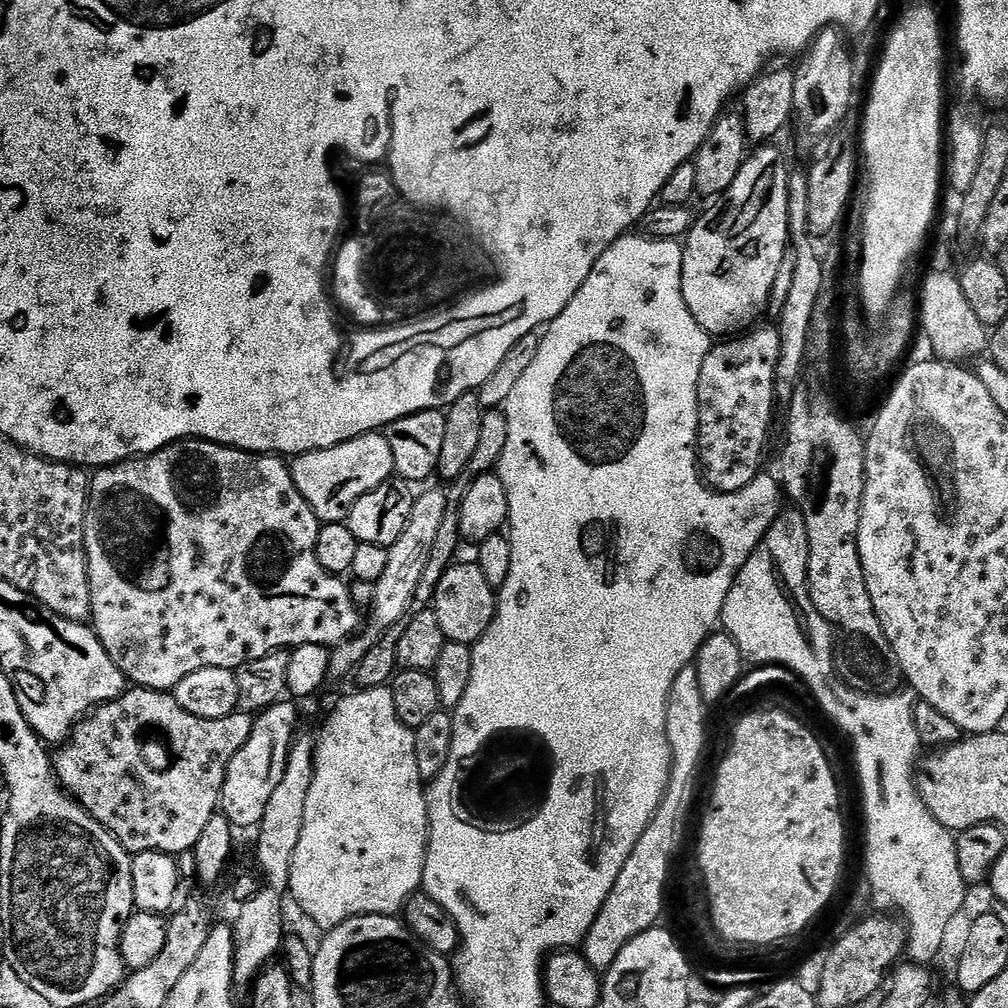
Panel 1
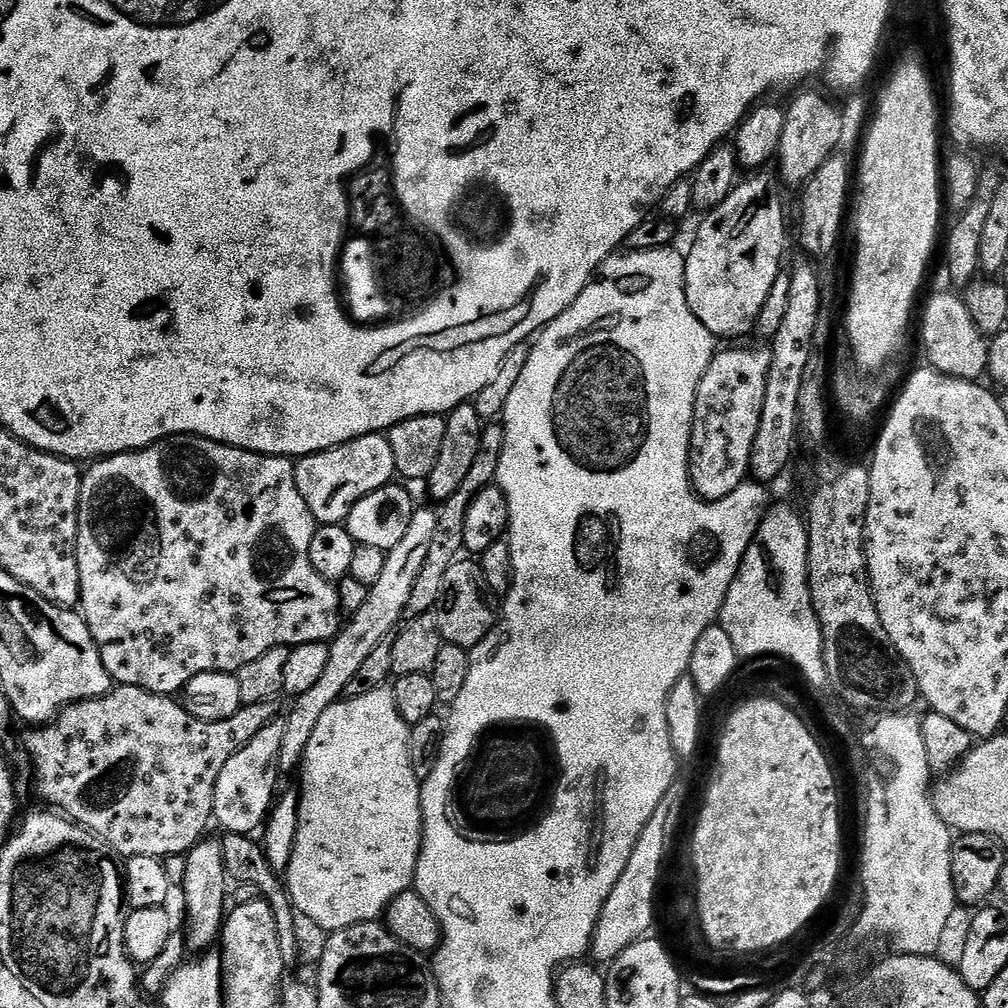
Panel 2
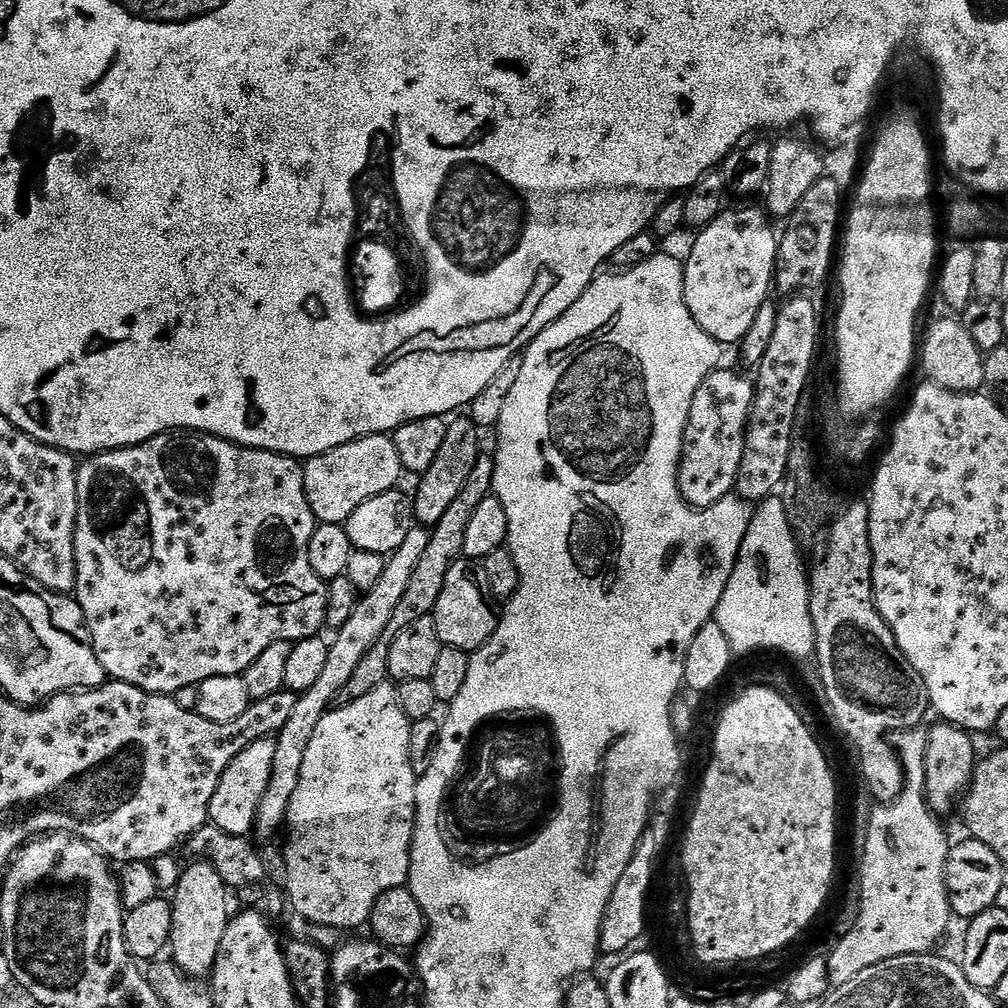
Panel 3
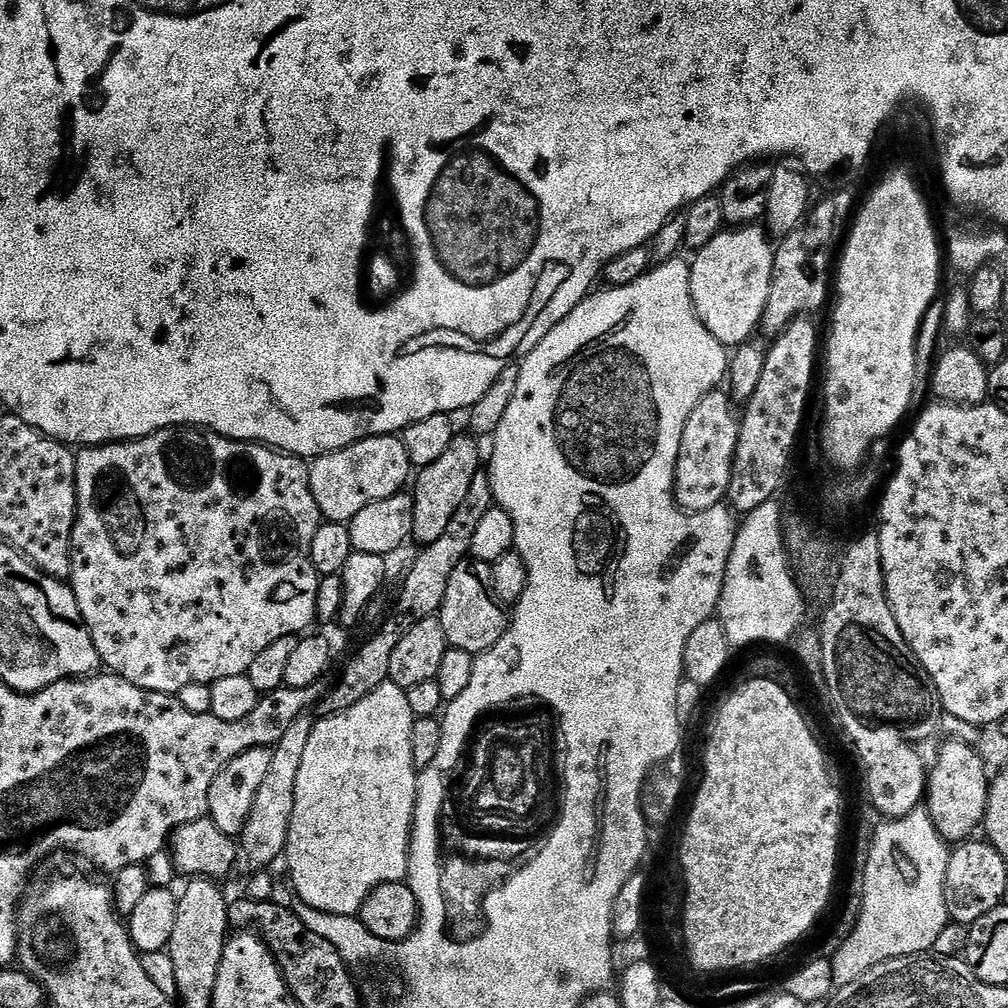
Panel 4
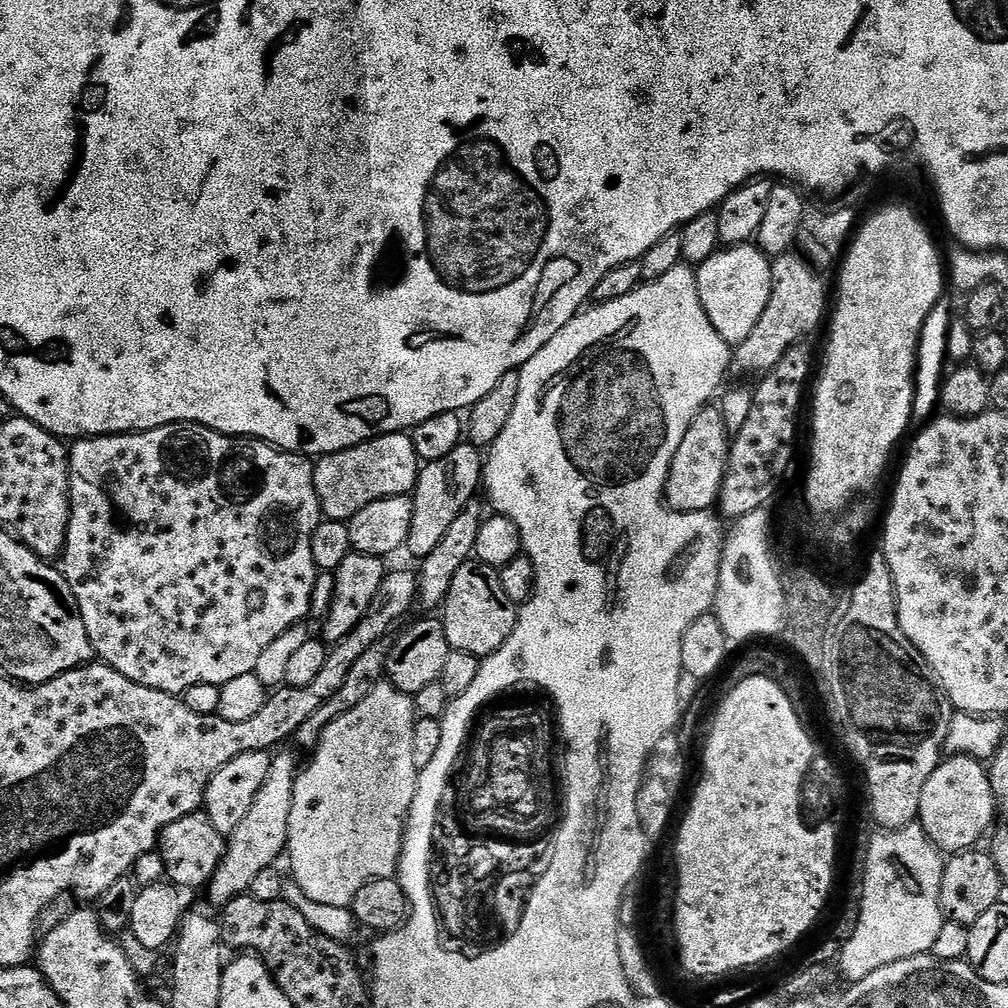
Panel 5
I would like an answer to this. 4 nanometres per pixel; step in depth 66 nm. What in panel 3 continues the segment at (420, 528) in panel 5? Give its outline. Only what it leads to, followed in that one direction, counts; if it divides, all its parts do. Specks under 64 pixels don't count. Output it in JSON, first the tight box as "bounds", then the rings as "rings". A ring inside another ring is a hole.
{"bounds":[414,418,482,526],"rings":[[[471,418],[464,420],[453,419],[446,430],[446,438],[438,450],[438,458],[434,458],[430,470],[426,470],[420,477],[420,485],[414,491],[414,507],[416,510],[416,524],[431,526],[446,514],[446,510],[458,498],[462,486],[466,486],[466,478],[470,478],[470,470],[474,470],[474,462],[482,455],[480,448],[481,429],[477,428]]]}

